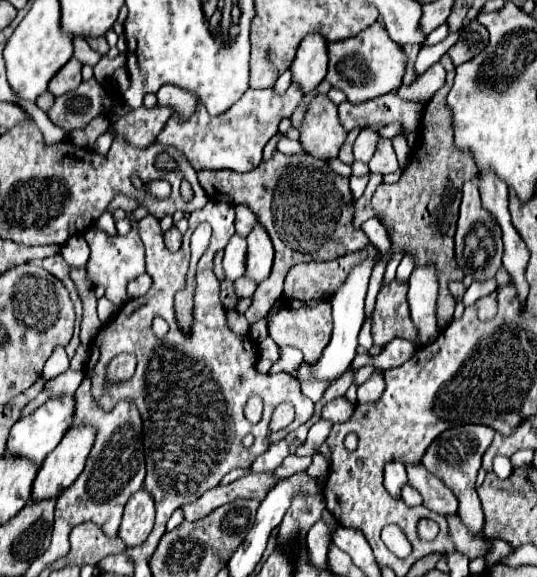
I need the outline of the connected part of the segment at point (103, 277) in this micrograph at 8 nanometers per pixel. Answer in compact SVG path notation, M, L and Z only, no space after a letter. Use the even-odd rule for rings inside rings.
M131 221L131 231L127 235L107 235L101 229L91 227L89 231L83 233L83 237L91 249L91 257L87 261L89 279L93 279L93 283L105 285L105 289L107 289L105 297L111 303L115 303L117 307L121 307L127 301L127 293L125 293L127 281L145 273L145 251L143 251L143 243L139 239L137 221Z

